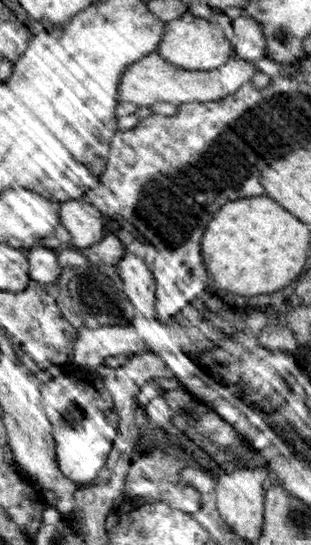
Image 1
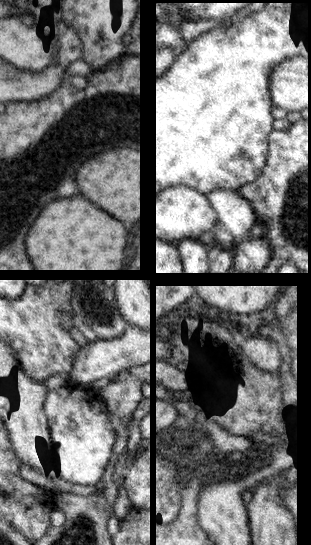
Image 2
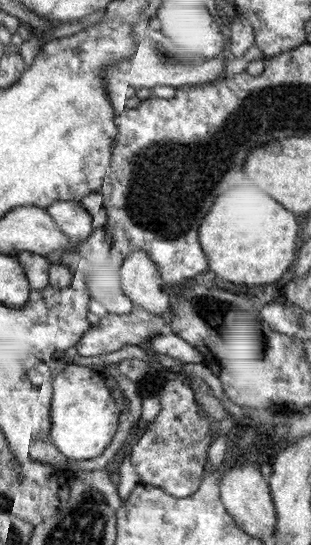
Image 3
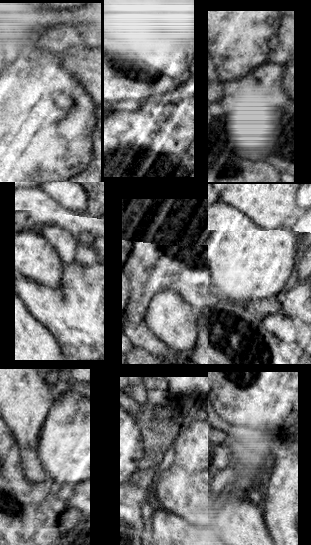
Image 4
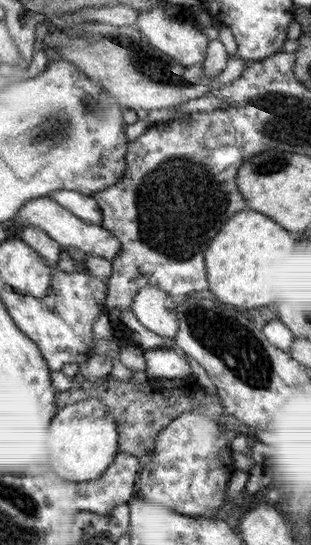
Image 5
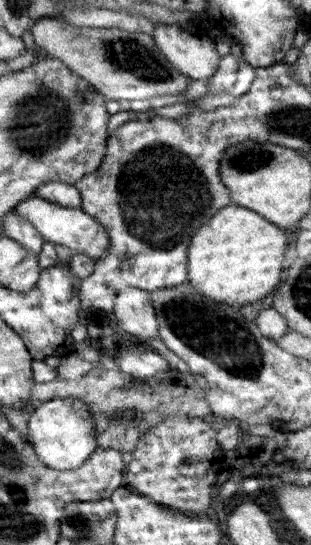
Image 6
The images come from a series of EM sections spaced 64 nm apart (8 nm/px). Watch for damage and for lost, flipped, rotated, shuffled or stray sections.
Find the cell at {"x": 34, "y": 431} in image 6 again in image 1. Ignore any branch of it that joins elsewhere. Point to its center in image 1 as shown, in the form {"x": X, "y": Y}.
{"x": 84, "y": 422}

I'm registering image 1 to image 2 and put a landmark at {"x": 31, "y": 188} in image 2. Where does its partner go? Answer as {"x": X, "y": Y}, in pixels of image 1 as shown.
{"x": 208, "y": 188}

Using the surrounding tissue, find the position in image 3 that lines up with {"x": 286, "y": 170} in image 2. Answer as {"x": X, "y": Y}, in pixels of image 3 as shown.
{"x": 136, "y": 151}

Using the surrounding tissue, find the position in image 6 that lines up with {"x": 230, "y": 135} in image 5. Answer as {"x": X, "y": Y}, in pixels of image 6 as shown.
{"x": 216, "y": 129}

